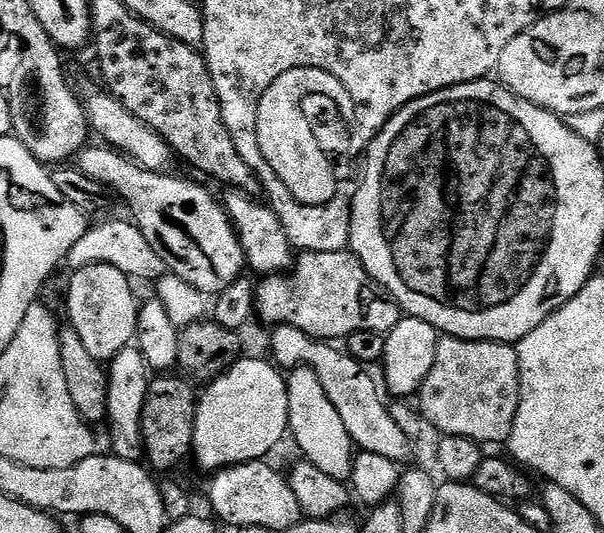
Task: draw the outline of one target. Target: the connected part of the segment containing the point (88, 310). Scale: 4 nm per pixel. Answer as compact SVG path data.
M89 264L76 269L69 280L69 293L65 308L69 311L68 327L75 330L83 350L91 358L108 362L134 343L137 334L137 309L139 300L133 297L129 277L111 265Z

